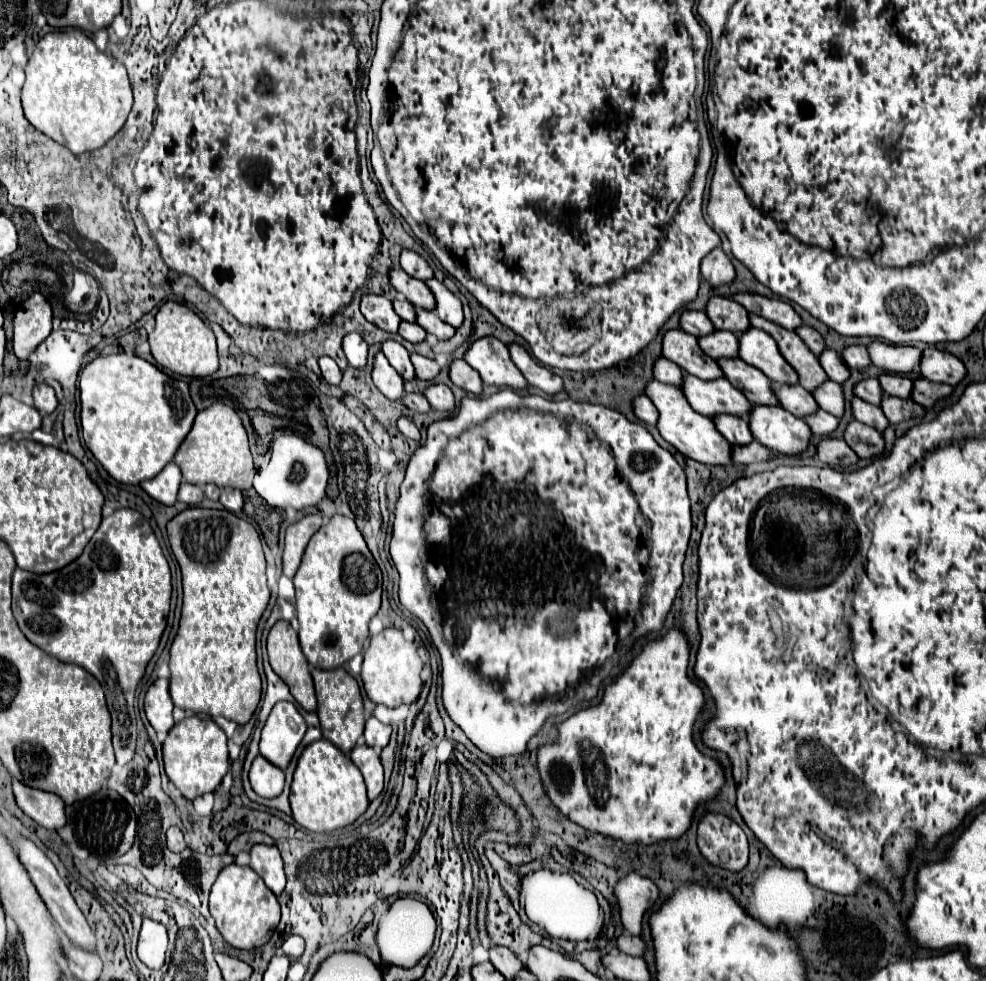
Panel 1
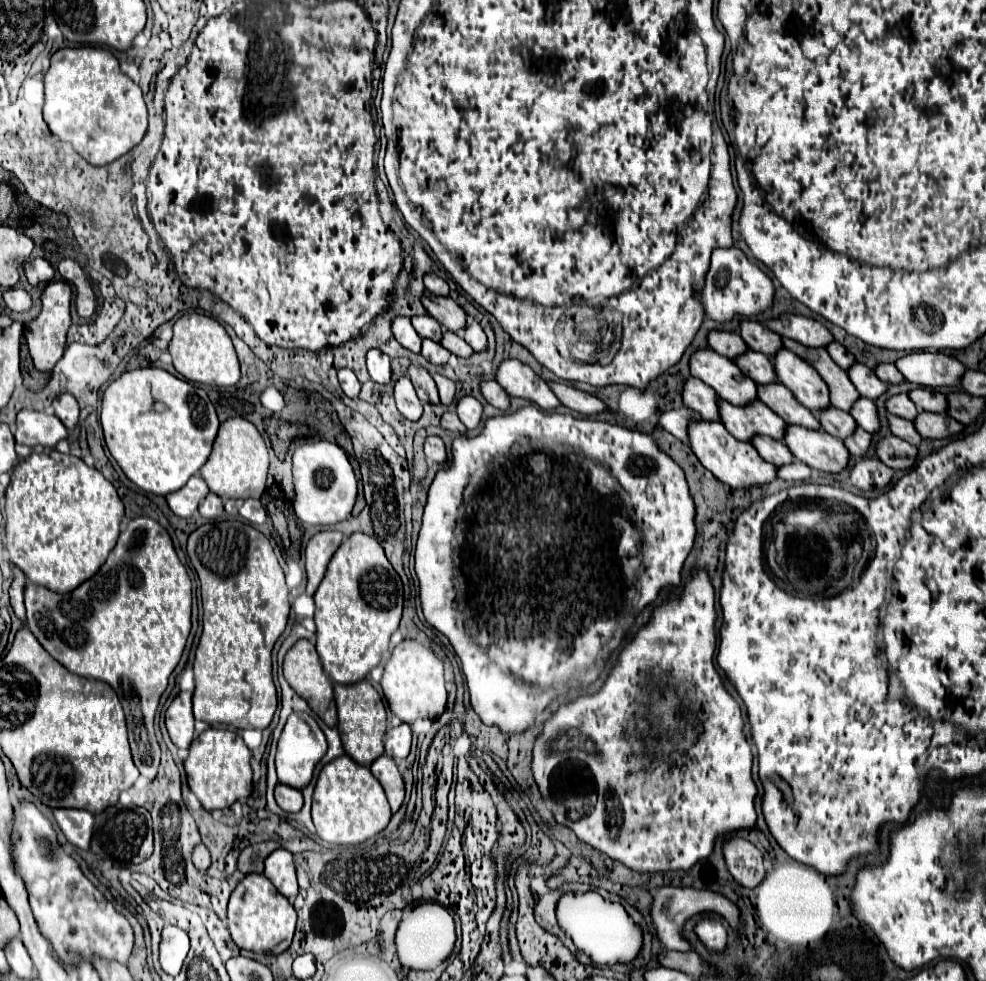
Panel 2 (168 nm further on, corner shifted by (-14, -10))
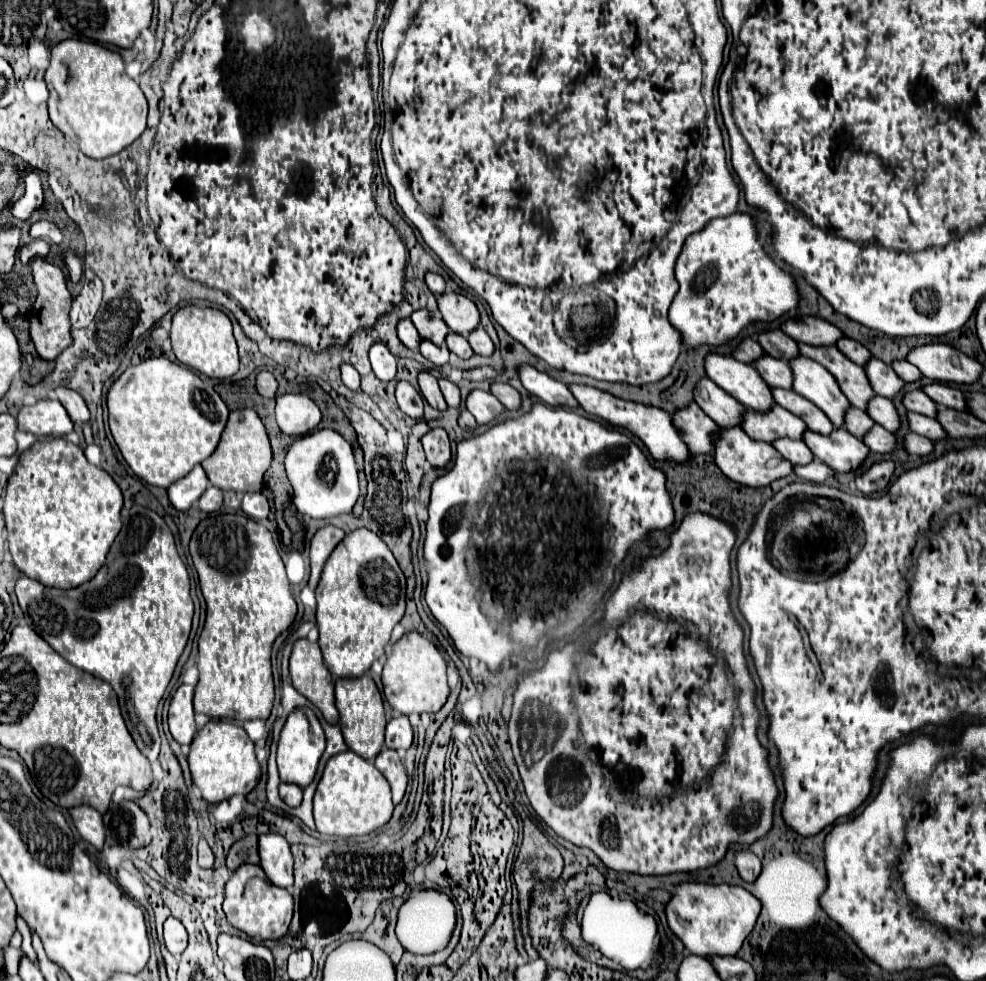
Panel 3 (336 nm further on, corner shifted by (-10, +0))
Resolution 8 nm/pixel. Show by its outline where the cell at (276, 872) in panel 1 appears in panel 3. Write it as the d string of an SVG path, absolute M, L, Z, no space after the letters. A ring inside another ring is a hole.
M262 834L258 838L260 866L266 872L268 880L276 886L290 888L294 882L292 876L292 854L290 844L280 834Z

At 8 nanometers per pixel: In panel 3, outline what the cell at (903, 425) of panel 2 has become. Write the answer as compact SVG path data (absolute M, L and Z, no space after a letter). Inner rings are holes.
M908 412L908 422L910 422L910 430L916 434L922 434L930 440L944 440L948 438L948 434L944 434L944 428L940 426L938 420L916 414L916 412Z

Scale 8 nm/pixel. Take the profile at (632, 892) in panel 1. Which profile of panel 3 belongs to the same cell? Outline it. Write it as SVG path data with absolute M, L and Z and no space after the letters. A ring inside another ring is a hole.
M684 882L676 886L676 892L666 906L668 926L684 942L684 946L698 956L736 956L746 936L752 932L758 914L760 900L742 886L710 886L702 882Z

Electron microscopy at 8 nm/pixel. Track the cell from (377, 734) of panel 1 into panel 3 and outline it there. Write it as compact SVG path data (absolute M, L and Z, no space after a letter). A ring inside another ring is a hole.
M406 716L392 718L386 724L386 746L392 750L408 750L412 744L412 726Z

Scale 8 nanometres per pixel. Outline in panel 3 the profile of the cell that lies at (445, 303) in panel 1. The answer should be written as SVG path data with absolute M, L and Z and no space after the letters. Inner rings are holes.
M478 326L478 328L468 336L468 342L470 342L474 354L480 354L480 356L492 356L492 354L494 354L494 342L490 340L490 336L484 332L482 326Z

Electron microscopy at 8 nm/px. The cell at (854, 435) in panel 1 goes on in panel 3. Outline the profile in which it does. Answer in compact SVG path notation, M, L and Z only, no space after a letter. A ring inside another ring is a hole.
M914 432L906 434L904 446L906 446L906 450L910 454L918 454L918 456L926 456L926 454L930 454L934 450L934 442L932 440L928 440L928 438L920 436L920 434L914 434Z

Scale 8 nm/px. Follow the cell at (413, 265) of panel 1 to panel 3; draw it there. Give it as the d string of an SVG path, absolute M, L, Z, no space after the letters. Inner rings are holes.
M428 272L426 274L426 286L430 288L430 292L438 298L442 292L444 292L444 288L446 288L446 284L444 284L444 278L440 276L440 274L434 274L434 272Z

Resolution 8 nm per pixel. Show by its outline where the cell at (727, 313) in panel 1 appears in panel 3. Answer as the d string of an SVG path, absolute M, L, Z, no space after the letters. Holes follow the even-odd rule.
M782 330L762 332L758 342L766 350L766 354L772 356L772 358L780 358L780 360L790 362L790 360L794 360L800 354L798 352L798 342L792 340L790 336L786 336Z

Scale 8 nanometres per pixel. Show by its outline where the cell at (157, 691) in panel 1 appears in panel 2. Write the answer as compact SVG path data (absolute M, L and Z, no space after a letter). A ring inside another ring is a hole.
M180 692L166 710L166 728L170 740L178 748L188 748L194 738L194 716L192 716L192 692Z

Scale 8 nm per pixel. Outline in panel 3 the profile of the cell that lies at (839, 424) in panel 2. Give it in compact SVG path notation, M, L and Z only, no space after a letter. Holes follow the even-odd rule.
M850 408L846 412L846 430L850 434L854 434L856 438L862 438L864 432L868 432L868 428L872 428L872 424L874 424L874 420L864 410Z

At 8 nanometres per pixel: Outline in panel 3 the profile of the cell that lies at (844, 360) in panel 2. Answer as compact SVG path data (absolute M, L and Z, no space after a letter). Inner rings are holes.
M840 338L836 346L838 346L838 350L840 350L844 356L848 356L852 362L856 362L856 364L860 364L860 366L866 366L868 360L872 358L872 354L868 352L868 348L864 348L860 342L856 342L856 340L852 340L852 338Z

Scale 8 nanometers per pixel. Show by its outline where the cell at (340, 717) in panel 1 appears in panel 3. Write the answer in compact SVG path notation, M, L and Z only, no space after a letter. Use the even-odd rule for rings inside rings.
M364 674L360 678L338 678L336 680L336 708L340 712L340 728L344 734L344 740L352 752L362 756L368 762L374 762L374 758L380 754L384 746L384 702L382 694L376 688L374 680Z

